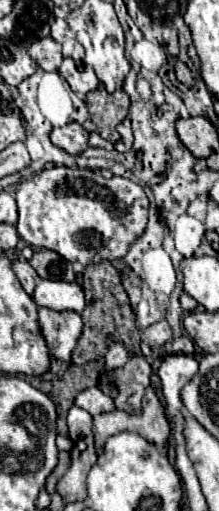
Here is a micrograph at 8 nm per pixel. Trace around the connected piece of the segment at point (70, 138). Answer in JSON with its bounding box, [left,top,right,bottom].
[50,122,88,156]

